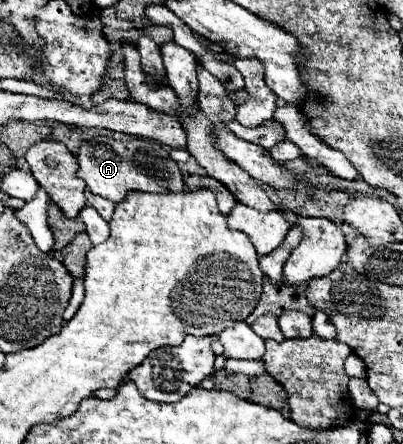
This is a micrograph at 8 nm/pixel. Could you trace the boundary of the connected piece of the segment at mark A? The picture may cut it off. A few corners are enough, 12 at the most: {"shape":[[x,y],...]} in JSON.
{"shape":[[108,136],[82,142],[78,176],[120,202],[184,190],[170,148]]}

